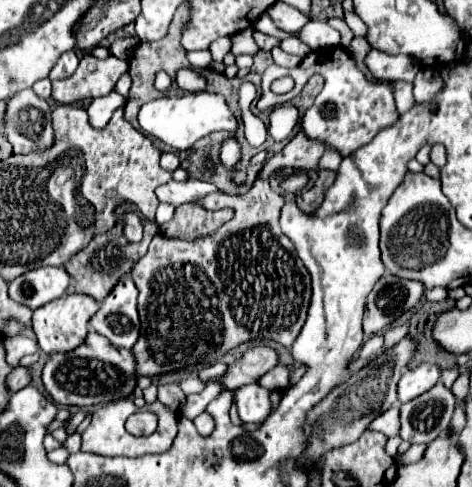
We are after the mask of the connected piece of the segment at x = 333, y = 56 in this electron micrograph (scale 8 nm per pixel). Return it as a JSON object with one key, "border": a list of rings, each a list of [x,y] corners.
{"border":[[[332,47],[332,49],[318,49],[308,53],[302,63],[294,69],[286,69],[284,73],[290,75],[296,85],[292,91],[284,93],[284,95],[276,95],[272,93],[270,85],[274,79],[282,77],[282,67],[274,65],[270,69],[274,71],[264,71],[262,73],[262,97],[258,101],[258,109],[272,109],[276,105],[284,105],[288,103],[292,97],[296,97],[302,87],[308,83],[308,79],[318,73],[324,77],[324,89],[320,91],[320,95],[316,97],[314,105],[308,109],[308,113],[302,117],[302,129],[308,133],[308,137],[312,139],[320,139],[324,141],[328,147],[334,147],[344,155],[350,155],[352,151],[360,149],[362,145],[370,143],[380,129],[390,127],[398,121],[398,111],[396,111],[396,103],[394,103],[394,89],[390,83],[374,83],[368,81],[368,77],[356,67],[356,61],[352,59],[352,55],[348,53],[348,61],[344,61],[344,53],[348,53],[348,49],[344,47]]]}

